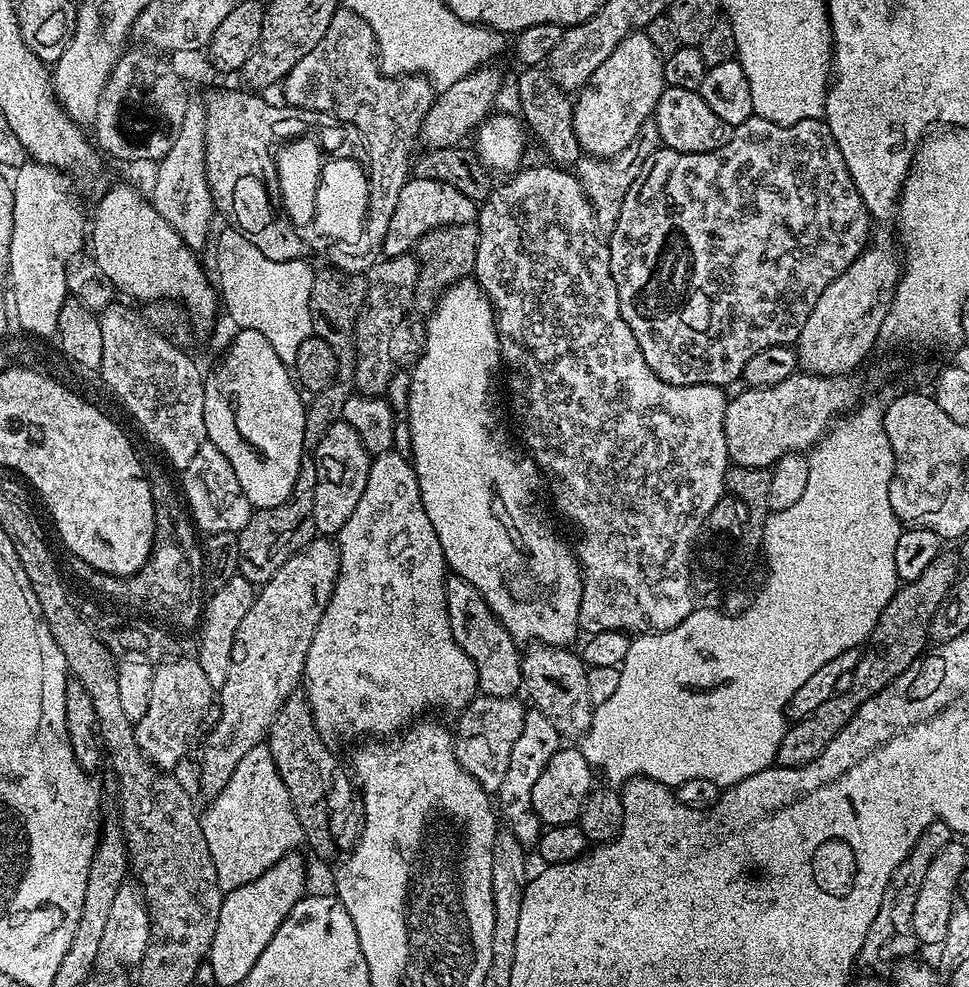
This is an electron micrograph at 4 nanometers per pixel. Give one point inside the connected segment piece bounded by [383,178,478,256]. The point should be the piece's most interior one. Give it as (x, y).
(424, 205)

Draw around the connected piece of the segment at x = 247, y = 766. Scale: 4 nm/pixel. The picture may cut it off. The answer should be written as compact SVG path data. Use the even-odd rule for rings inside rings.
M267 743L254 746L254 750L250 750L242 762L238 762L238 770L234 770L230 782L226 782L219 796L207 807L208 813L205 811L202 816L206 846L210 846L210 858L214 858L219 867L220 883L225 889L231 890L240 884L254 882L254 878L266 874L266 870L274 867L283 856L295 853L299 849L296 847L305 843L304 831L296 817L286 782L274 764Z

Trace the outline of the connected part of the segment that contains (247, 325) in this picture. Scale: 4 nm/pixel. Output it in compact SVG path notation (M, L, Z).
M237 228L225 229L220 237L215 237L216 272L220 275L218 296L223 307L224 304L228 307L228 316L237 329L258 330L258 334L274 346L274 354L278 354L284 364L295 365L298 346L314 335L310 312L314 268L304 258L286 262L266 258Z

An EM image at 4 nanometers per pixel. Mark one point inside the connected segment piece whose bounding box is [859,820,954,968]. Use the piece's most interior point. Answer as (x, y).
(891, 939)

